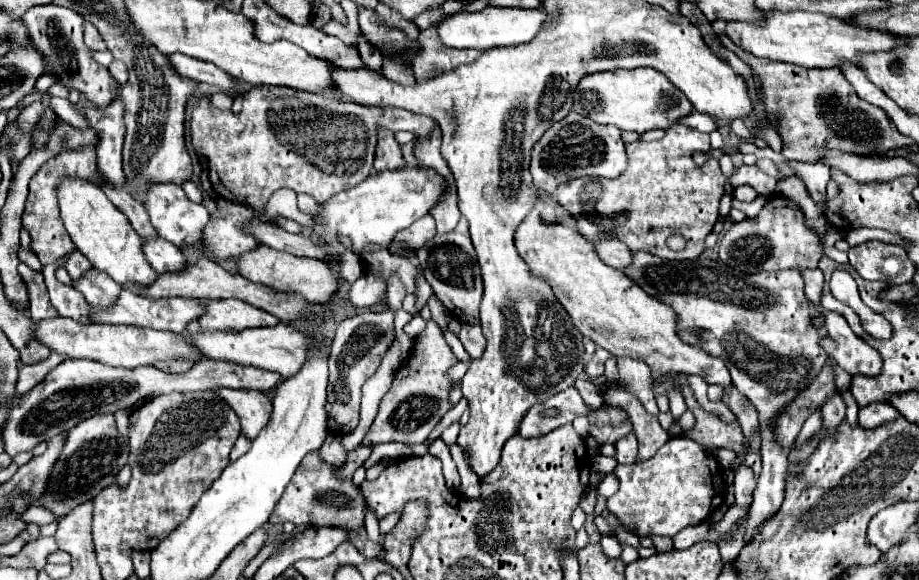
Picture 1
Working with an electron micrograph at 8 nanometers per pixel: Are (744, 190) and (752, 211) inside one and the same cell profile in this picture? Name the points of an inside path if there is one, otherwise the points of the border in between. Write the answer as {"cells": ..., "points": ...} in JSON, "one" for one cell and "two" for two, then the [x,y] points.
{"cells":"two","points":[[733,198],[736,198],[737,200],[742,202],[751,203],[754,200],[756,200],[757,197]]}

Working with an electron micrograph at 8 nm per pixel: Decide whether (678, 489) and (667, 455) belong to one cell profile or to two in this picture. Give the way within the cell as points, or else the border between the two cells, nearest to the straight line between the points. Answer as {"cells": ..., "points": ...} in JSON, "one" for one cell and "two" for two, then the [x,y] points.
{"cells":"one","points":[[663,474]]}

